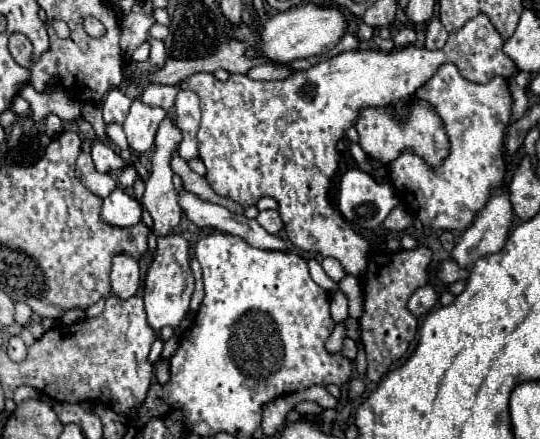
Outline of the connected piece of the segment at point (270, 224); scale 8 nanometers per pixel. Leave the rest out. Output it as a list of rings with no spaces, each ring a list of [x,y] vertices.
[[[264,210],[264,212],[260,212],[260,214],[256,216],[256,220],[258,220],[258,224],[260,224],[264,230],[268,230],[270,234],[278,234],[278,232],[282,230],[282,218],[280,218],[278,210]]]

